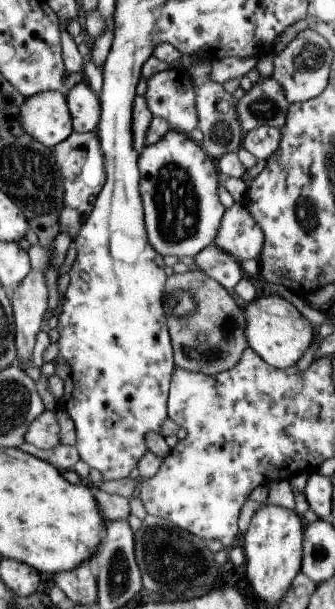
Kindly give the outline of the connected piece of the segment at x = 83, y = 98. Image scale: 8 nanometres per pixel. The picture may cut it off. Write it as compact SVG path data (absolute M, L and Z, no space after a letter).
M84 80L68 90L65 101L73 131L87 133L96 130L99 123L99 100Z

